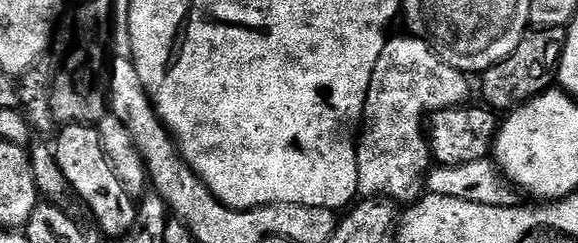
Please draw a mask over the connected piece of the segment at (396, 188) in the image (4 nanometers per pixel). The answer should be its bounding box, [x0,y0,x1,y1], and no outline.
[355,33,468,205]

